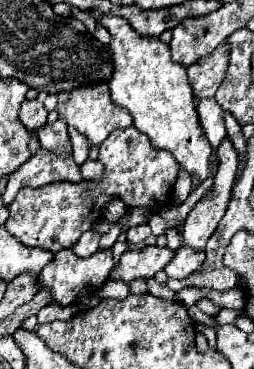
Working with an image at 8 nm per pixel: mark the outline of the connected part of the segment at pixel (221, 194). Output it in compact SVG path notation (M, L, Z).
M228 135L222 139L218 147L218 159L220 159L220 167L214 177L212 195L200 199L182 225L182 243L186 247L194 247L200 251L204 251L206 239L210 239L214 227L226 213L226 203L230 199L230 189L234 183L234 175L238 171L236 169L238 151Z

